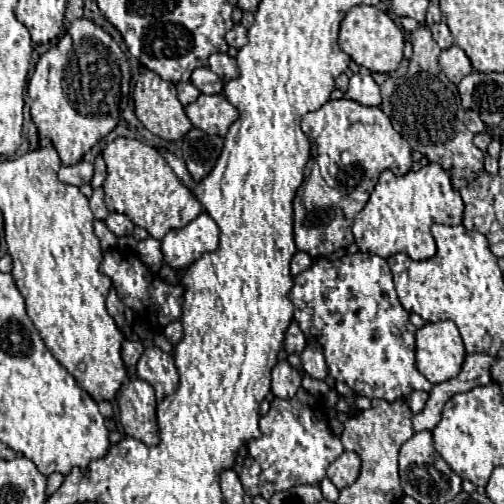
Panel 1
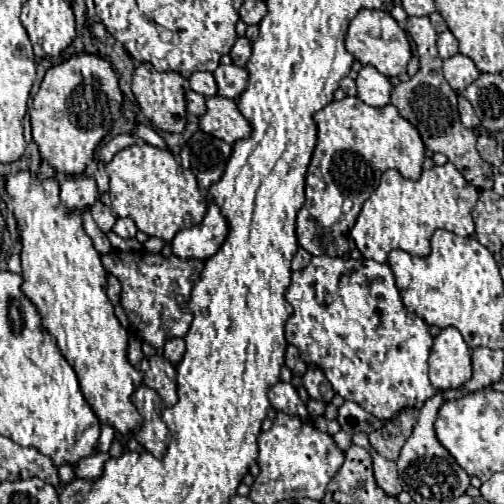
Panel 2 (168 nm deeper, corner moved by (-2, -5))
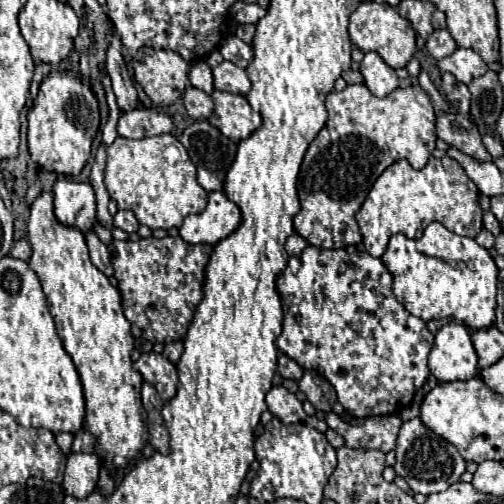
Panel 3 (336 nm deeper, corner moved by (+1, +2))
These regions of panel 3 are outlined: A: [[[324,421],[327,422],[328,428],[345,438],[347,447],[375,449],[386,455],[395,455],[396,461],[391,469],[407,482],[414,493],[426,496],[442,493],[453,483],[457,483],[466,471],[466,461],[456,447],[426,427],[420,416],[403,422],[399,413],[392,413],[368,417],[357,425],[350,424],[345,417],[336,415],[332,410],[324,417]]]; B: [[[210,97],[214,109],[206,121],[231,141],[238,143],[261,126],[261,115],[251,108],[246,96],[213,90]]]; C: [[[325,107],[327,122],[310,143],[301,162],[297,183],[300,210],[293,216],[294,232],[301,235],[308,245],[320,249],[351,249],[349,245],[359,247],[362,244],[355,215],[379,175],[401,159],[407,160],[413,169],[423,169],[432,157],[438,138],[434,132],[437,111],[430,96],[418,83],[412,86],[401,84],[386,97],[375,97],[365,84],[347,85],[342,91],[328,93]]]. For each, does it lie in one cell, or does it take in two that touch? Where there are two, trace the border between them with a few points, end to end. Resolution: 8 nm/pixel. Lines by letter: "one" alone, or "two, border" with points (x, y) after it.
A: two, border (404, 422), (398, 430), (393, 453)
B: one
C: one

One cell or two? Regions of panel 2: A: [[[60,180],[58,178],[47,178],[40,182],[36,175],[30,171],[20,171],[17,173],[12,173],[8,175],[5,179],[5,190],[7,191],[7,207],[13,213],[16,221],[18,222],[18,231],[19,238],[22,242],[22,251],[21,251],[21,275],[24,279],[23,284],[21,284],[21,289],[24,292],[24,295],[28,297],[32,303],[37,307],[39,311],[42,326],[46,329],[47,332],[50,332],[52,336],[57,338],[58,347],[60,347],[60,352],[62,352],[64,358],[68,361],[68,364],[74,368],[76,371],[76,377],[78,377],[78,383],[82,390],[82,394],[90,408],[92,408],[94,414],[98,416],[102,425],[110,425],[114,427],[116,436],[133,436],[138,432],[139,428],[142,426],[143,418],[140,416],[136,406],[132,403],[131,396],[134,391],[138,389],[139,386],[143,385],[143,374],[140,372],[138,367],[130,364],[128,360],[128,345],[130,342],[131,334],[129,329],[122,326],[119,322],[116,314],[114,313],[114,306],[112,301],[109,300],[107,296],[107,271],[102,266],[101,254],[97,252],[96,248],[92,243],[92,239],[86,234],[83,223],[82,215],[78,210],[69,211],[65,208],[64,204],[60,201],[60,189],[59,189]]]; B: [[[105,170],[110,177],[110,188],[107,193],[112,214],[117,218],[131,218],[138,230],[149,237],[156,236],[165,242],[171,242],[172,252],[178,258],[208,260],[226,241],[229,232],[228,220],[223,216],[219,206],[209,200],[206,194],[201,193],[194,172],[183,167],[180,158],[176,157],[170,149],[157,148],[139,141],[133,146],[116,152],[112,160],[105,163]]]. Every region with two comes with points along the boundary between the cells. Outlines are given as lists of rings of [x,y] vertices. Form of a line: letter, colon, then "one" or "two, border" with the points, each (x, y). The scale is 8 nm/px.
A: one
B: two, border (209, 200), (203, 218), (198, 223), (181, 229), (171, 241)

